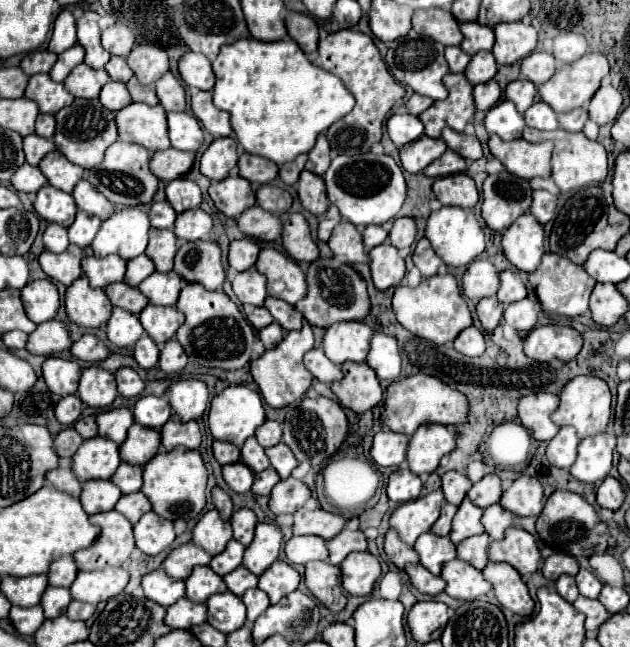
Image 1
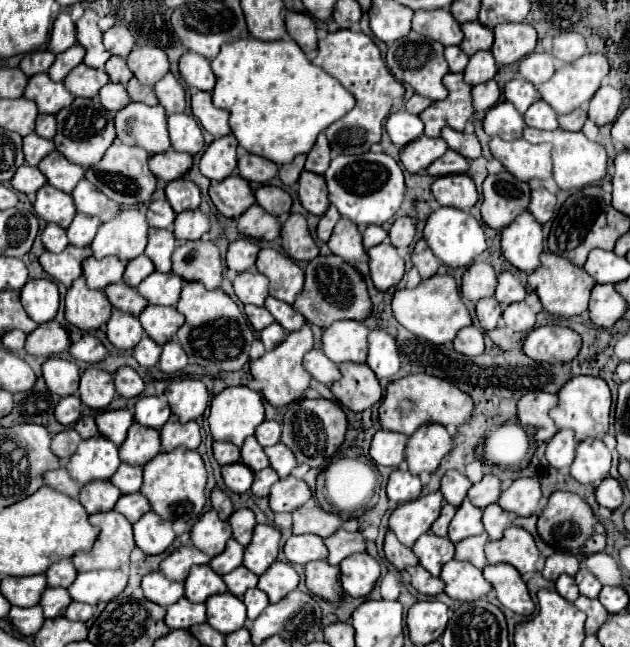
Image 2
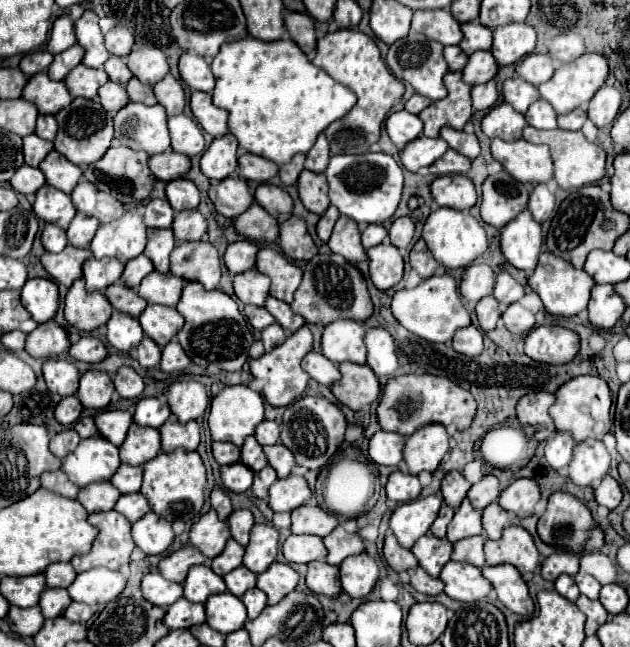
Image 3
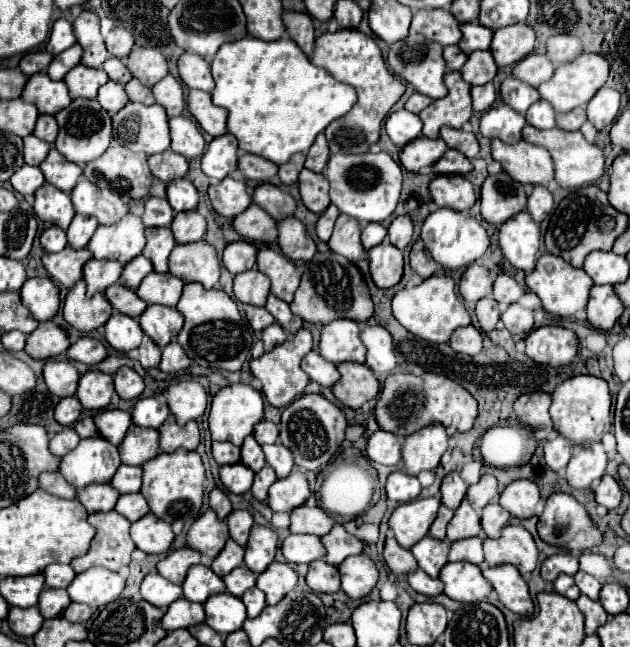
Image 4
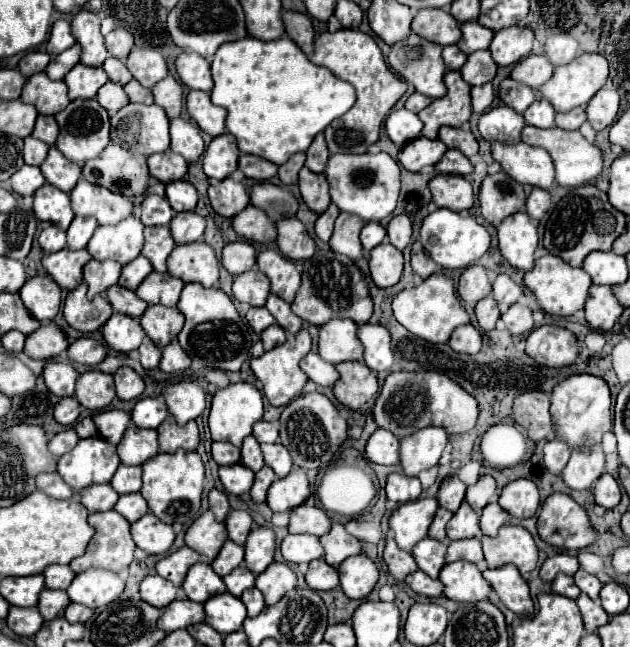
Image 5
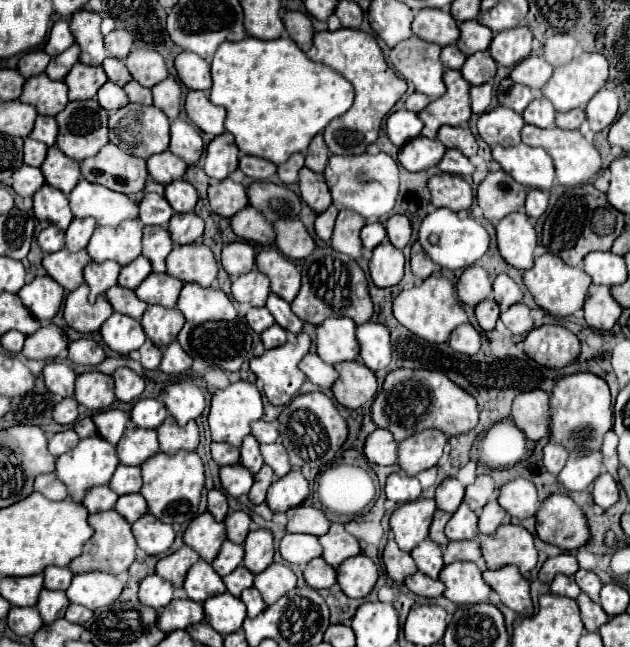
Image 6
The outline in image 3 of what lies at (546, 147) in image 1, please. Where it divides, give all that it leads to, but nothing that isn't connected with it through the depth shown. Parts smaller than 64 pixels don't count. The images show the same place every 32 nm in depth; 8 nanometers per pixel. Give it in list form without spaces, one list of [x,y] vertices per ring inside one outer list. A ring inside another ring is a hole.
[[[492,138],[492,156],[520,182],[548,182],[552,178],[552,158],[546,144]]]

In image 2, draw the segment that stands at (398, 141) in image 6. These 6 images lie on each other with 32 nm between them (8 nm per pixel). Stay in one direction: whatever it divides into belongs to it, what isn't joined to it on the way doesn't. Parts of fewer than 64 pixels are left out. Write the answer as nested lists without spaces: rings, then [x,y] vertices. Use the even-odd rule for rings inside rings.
[[[394,112],[386,120],[386,132],[390,140],[398,146],[404,148],[410,140],[416,140],[424,132],[424,124],[418,116],[408,114],[408,112]]]

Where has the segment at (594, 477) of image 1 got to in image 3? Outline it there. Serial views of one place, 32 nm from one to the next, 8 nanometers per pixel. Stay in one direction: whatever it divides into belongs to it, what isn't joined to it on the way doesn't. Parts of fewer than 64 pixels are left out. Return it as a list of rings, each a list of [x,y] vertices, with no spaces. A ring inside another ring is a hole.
[[[584,440],[576,444],[572,464],[568,466],[568,476],[578,486],[598,484],[610,468],[610,454],[602,440]]]

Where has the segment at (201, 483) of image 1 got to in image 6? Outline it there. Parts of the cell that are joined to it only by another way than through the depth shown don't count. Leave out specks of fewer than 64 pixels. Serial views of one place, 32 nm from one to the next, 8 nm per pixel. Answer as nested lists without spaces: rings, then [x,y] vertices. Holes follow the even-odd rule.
[[[180,450],[174,456],[158,452],[142,464],[142,478],[144,486],[140,494],[148,502],[148,512],[154,514],[158,520],[166,524],[184,524],[192,522],[198,516],[200,494],[204,488],[204,464],[196,452]]]

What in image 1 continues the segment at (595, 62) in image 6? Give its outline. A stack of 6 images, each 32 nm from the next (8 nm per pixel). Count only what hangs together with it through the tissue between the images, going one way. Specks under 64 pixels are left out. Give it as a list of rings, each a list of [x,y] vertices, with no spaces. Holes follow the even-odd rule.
[[[590,52],[572,64],[560,66],[548,82],[538,86],[538,92],[558,114],[570,112],[590,102],[608,70],[606,56]]]

